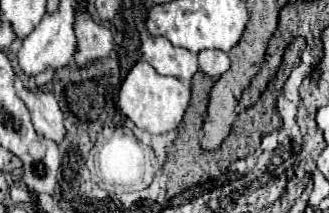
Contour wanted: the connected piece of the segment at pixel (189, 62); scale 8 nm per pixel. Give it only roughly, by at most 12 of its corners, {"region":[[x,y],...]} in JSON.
{"region":[[145,38],[141,54],[163,76],[191,80],[197,54]]}

